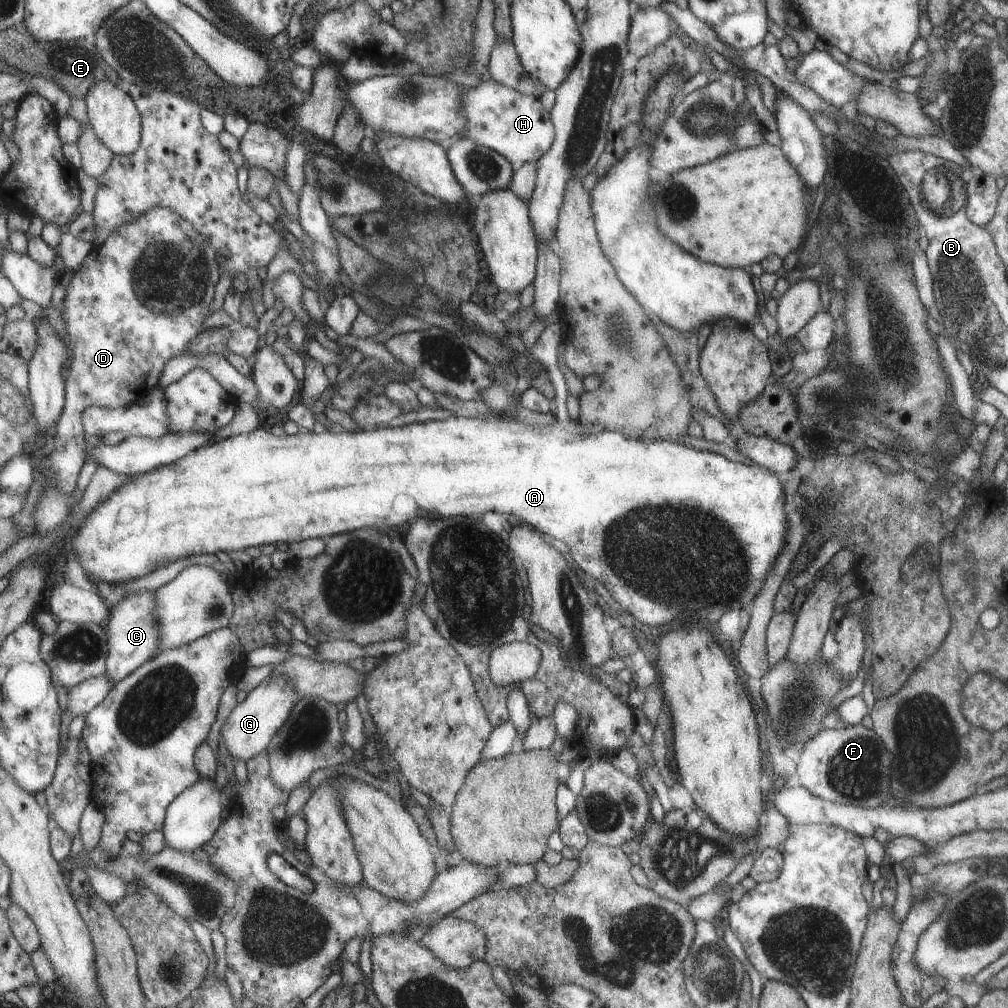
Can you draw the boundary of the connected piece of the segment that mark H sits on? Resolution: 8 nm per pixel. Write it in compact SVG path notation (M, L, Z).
M479 82L477 87L466 88L462 95L462 107L468 122L459 138L467 137L478 145L494 150L514 167L528 162L535 163L553 142L554 126L550 114L531 95L518 93L497 82Z

